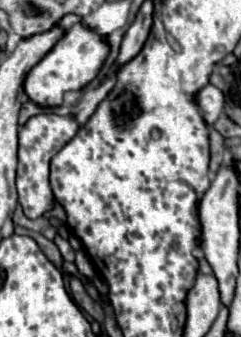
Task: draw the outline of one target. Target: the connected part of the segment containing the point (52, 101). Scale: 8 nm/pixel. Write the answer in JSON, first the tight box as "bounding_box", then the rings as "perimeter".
{"bounding_box":[24,21,110,107],"perimeter":[[[82,21],[74,23],[62,39],[48,51],[48,55],[34,65],[34,69],[28,73],[24,81],[24,89],[28,97],[42,105],[42,107],[58,107],[62,105],[62,97],[66,91],[80,91],[86,87],[100,71],[110,47],[102,35],[98,35],[94,29],[86,27]]]}

